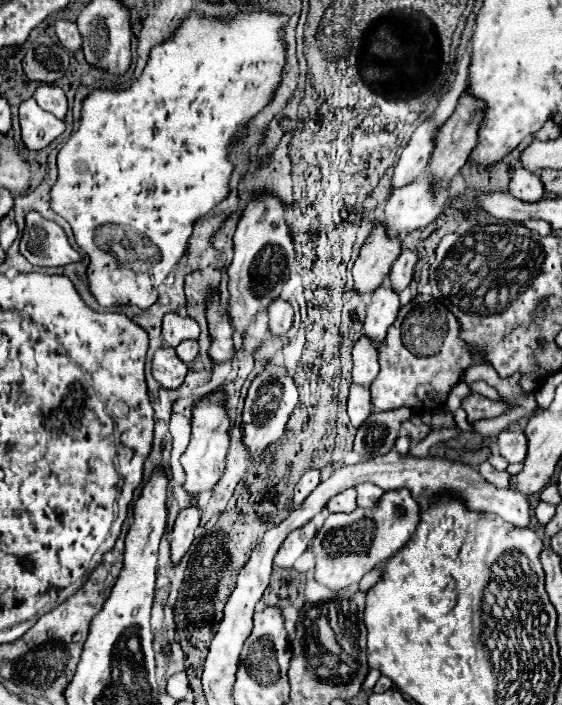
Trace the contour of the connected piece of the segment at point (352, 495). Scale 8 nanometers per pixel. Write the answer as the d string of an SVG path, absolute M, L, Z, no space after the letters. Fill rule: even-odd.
M348 488L346 492L340 492L328 502L330 512L352 512L356 508L356 490Z

